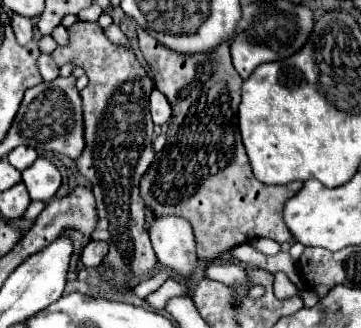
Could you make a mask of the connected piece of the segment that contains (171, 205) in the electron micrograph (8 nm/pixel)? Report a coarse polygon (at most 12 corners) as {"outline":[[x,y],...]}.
{"outline":[[137,27],[169,99],[141,177],[153,215],[191,223],[205,261],[291,241],[241,143],[229,43],[183,57]]}

